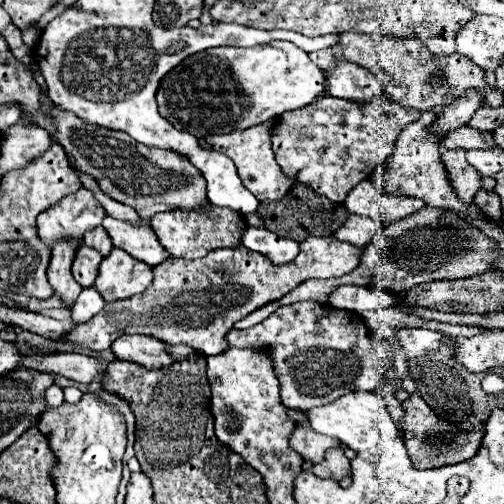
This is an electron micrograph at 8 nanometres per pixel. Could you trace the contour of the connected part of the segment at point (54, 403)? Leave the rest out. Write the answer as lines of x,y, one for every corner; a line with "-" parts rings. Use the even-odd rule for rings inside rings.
54,385
46,391
46,407
58,407
64,401
64,387
62,385

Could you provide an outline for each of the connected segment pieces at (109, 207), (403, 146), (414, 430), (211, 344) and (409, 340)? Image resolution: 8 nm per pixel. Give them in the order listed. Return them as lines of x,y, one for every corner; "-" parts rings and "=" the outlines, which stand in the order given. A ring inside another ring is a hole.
76,171
76,173
78,173
80,183
82,183
84,187
88,187
88,189
94,191
96,199
98,199
100,205
106,209
106,213
110,213
110,215
116,217
116,219
126,219
126,221
132,221
132,223
138,219
138,213
136,213
132,207
128,207
128,205
124,205
124,203
116,203
112,197
104,195
104,191
100,191
100,185
98,185
98,183
92,183
92,179
88,179
88,175
84,175
82,171
=
424,111
422,117
416,123
410,123
408,127
404,127
404,131
398,135
396,141
396,149
392,153
392,157
386,161
386,169
378,169
376,177
384,183
384,187
388,191
392,191
394,195
412,195
412,197
420,197
426,205
432,207
442,207
442,209
450,209
450,211
460,211
466,213
474,219
480,219
480,211
476,211
474,203
460,203
460,197
456,195
448,173
444,169
444,161
442,161
442,137
432,131
432,123
436,123
438,119
438,111
=
416,393
410,395
406,401
402,401
402,409
404,409
404,417
402,417
400,425
402,425
404,445
406,445
406,451
410,455
412,467
416,467
416,469
436,469
436,467
468,461
476,455
476,451
480,447
480,441
482,441
482,433
484,433
482,423
478,425
478,429
472,429
472,431
456,431
456,427
452,427
452,423
440,419
428,407
428,403
=
308,237
304,243
300,245
300,253
292,263
286,265
272,265
268,257
256,253
256,251
248,251
246,247
228,247
228,249
216,249
212,253
208,253
202,259
166,259
164,263
154,267
154,281
150,283
150,287
142,293
142,295
134,295
130,299
120,299
116,303
106,303
104,309
90,319
88,323
78,323
72,333
62,335
60,339
50,341
52,345
70,345
70,347
88,347
96,353
110,349
110,345
114,343
114,339
118,339
124,333
142,333
142,335
150,335
156,337
160,341
166,343
188,343
190,347
194,347
198,353
202,355
218,355
228,347
228,331
234,329
234,323
244,319
246,315
250,315
252,311
260,309
262,305
270,303
270,301
278,301
282,299
290,289
294,289
296,285
300,285
306,279
318,277
318,279
328,279
328,277
342,277
346,273
350,273
358,263
360,263
360,255
362,249
352,247
350,243
344,243
340,239
332,237
=
402,329
396,333
400,345
404,347
406,351
406,357
412,359
412,357
420,357
424,355
426,351
434,351
440,347
440,337
442,333
438,331
430,331
430,329

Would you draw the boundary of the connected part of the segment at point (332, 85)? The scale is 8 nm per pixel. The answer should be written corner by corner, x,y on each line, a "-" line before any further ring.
336,59
328,73
328,91
334,97
344,97
352,101
368,101
382,95
380,79
372,75
366,67
348,63
346,59

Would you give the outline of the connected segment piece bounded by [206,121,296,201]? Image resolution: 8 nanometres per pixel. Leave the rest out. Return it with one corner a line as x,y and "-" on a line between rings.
272,121
256,125
256,127
250,127
250,129
244,129
244,131
232,131
228,135
208,135
206,137
206,143
214,151
220,151
220,153
228,155
234,161
244,187
258,201
282,199
286,195
286,191
296,185
294,179
290,179
290,177
286,177
282,173
280,165
274,159
274,151
272,151
272,143
270,143
270,127
272,127

